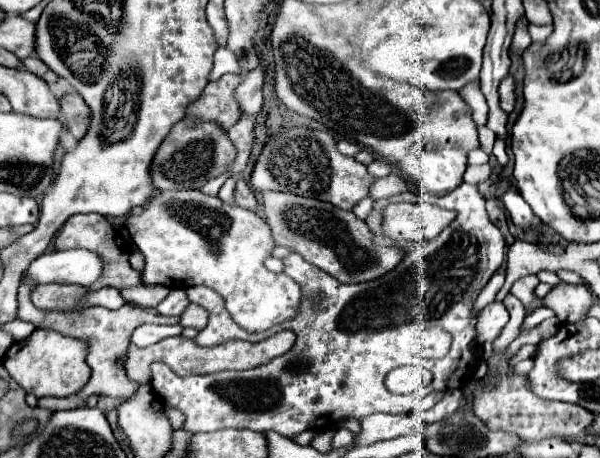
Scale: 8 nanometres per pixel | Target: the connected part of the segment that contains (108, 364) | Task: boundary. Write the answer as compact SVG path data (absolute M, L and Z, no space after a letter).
M19 286L17 300L17 318L31 322L37 328L49 328L55 332L61 332L65 336L77 336L77 338L87 338L89 342L89 354L87 354L87 364L91 368L91 378L89 382L83 386L83 390L79 390L73 396L67 396L65 400L59 398L41 398L39 400L39 408L47 408L51 412L55 410L71 410L71 408L83 408L87 404L87 398L91 394L105 394L105 396L113 396L113 398L121 398L121 400L129 400L131 396L138 390L138 384L131 382L123 370L123 358L127 352L127 346L131 342L131 334L137 326L141 324L177 324L179 316L161 316L155 310L145 310L133 304L125 304L119 310L109 310L103 306L95 306L95 308L85 308L83 312L75 312L75 314L49 314L43 312L39 308L35 308L31 304L29 292L33 286Z

